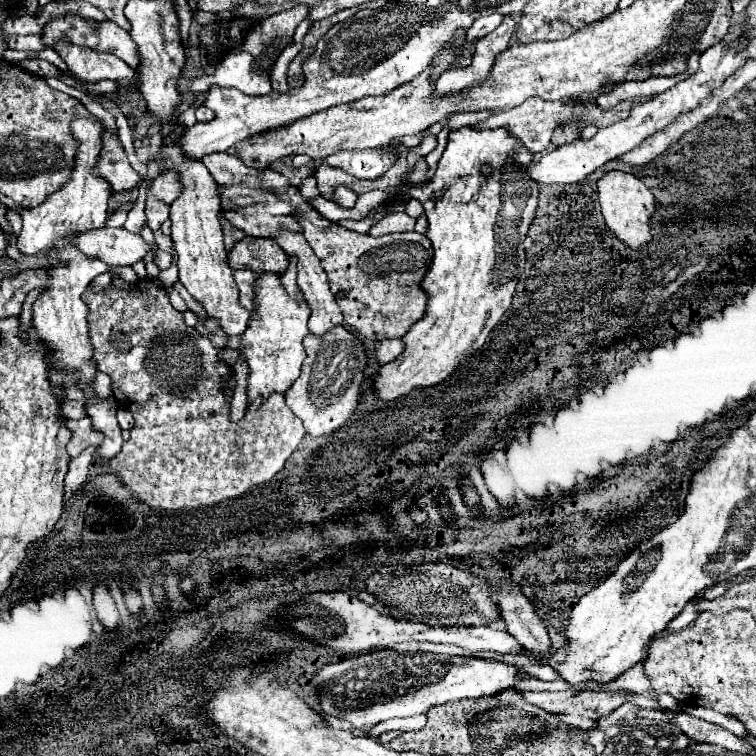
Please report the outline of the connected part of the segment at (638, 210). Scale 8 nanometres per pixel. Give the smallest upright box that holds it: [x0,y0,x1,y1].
[598,171,656,249]

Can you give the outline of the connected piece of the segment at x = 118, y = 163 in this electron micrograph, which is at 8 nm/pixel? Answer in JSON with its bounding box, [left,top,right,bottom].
[98,131,140,191]

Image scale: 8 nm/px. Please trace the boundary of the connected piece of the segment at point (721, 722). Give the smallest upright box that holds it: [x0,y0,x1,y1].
[684,705,750,737]

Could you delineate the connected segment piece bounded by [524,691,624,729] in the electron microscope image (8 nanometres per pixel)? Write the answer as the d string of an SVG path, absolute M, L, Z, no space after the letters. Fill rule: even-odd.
M562 691L560 693L524 693L524 697L526 697L526 701L544 707L548 713L558 713L565 723L583 729L596 727L596 719L608 715L610 711L614 711L616 707L620 707L624 703L624 697L620 695L620 691L612 693L612 695L604 693L604 691L602 693L596 693L596 691L570 691L566 695L562 695Z

